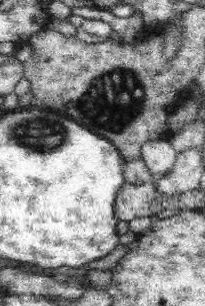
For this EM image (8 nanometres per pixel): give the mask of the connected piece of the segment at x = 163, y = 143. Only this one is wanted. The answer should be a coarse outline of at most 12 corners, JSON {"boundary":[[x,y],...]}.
{"boundary":[[169,140],[141,145],[141,159],[156,178],[173,169]]}

